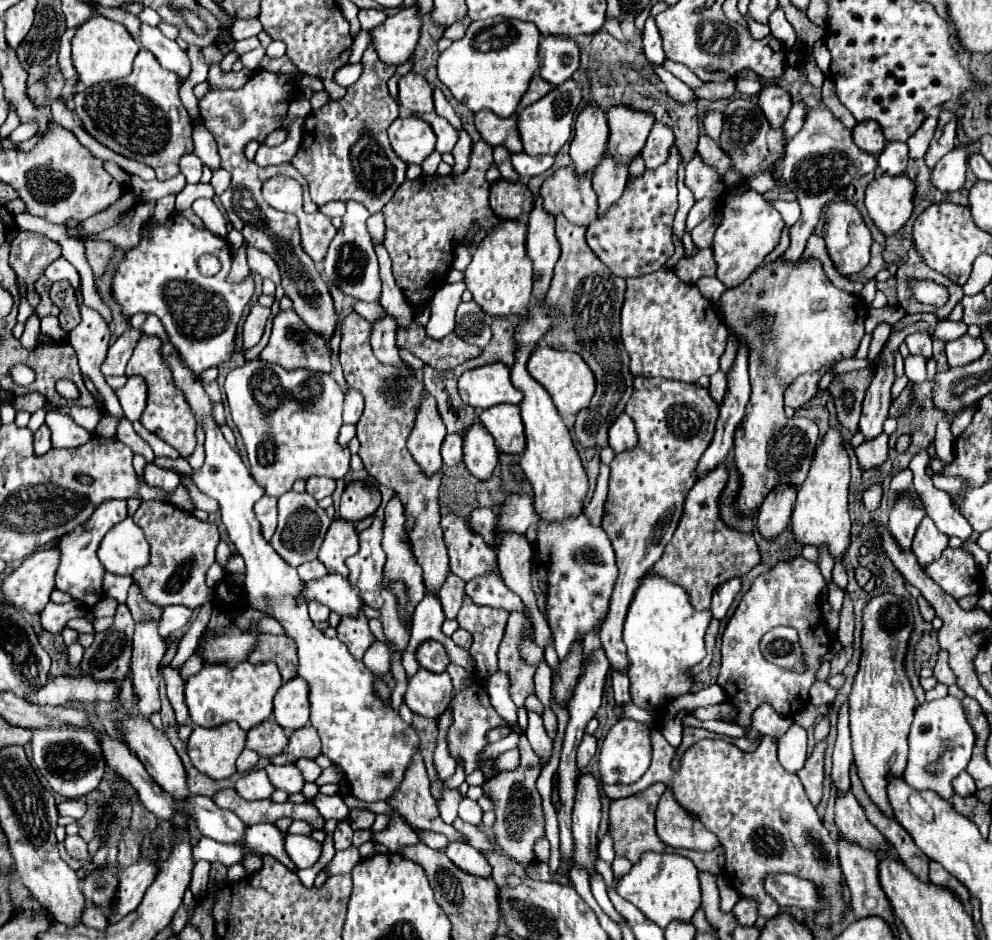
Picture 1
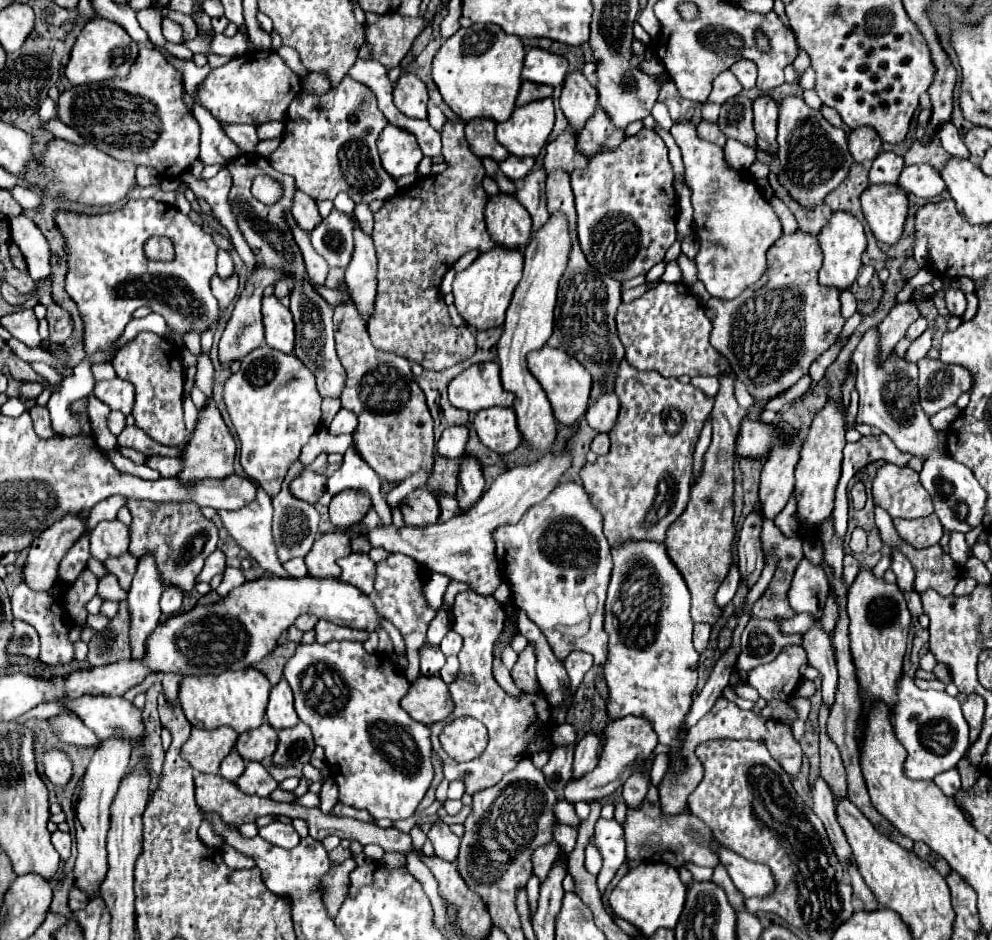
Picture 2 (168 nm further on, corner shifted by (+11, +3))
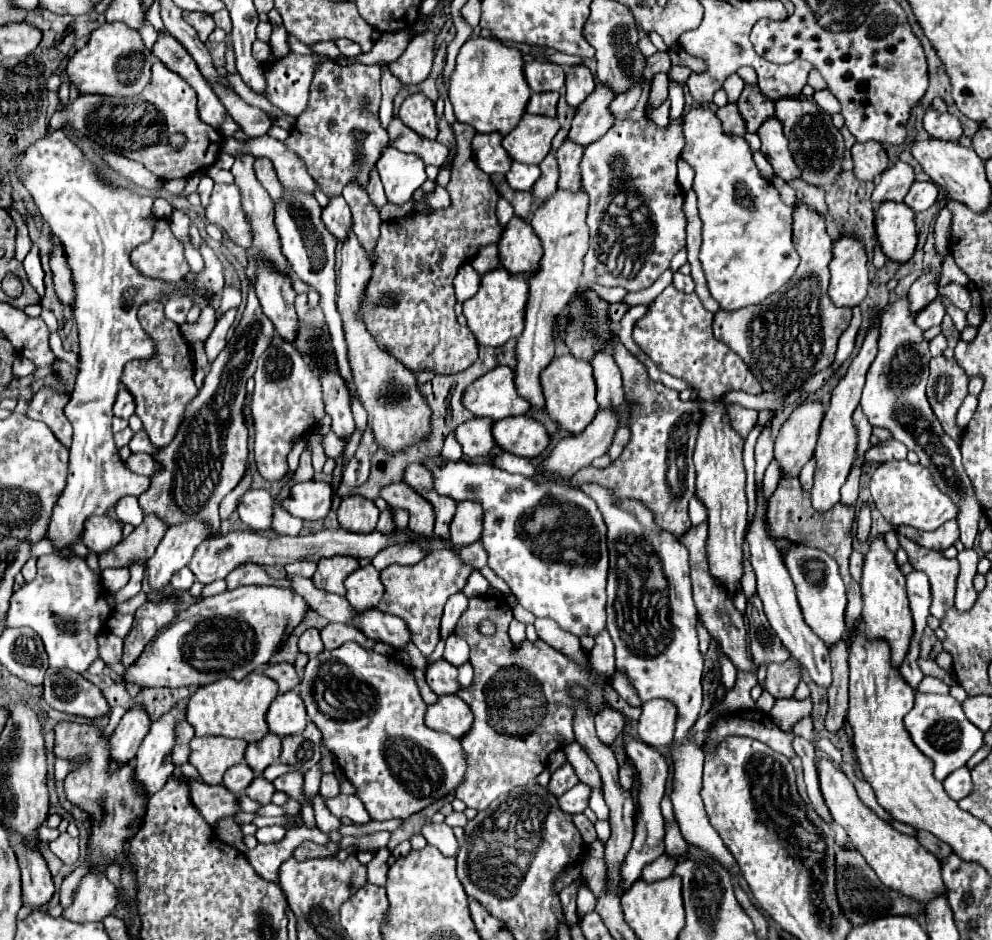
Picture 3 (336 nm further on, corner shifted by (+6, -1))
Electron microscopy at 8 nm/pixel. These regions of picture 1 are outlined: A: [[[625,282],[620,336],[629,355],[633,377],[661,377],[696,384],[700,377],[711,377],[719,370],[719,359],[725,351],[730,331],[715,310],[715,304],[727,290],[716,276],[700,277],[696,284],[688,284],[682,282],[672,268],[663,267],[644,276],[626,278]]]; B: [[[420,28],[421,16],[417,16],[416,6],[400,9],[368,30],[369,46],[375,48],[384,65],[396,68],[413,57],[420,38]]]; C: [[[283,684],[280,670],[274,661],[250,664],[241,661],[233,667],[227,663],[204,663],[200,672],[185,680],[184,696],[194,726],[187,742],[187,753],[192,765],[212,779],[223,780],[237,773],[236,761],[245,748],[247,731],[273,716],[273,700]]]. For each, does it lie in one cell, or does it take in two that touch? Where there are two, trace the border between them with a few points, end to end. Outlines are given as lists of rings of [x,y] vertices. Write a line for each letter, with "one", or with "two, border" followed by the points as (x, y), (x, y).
A: two, border (696, 284), (695, 286), (699, 292), (714, 304)
B: one
C: two, border (194, 725), (210, 727), (231, 720), (246, 732)

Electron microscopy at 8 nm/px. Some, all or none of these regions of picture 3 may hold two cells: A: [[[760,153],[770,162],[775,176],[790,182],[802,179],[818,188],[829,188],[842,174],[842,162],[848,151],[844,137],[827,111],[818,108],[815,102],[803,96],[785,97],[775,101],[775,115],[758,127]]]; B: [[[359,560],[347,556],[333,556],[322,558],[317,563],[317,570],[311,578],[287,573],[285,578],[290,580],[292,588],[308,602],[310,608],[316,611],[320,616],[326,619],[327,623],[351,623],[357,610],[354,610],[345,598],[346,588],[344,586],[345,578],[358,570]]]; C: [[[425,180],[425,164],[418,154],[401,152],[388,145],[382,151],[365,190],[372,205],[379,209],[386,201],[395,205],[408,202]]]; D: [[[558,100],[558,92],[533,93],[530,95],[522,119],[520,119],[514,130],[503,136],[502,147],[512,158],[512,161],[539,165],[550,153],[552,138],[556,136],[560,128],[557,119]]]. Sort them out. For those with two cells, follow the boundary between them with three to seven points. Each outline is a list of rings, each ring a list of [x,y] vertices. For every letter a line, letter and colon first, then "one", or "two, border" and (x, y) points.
A: two, border (775, 114), (782, 125), (788, 149), (798, 168), (799, 178)
B: two, border (312, 579), (312, 582), (320, 589), (343, 596)
C: two, border (375, 167), (381, 184), (387, 200)
D: two, border (525, 112), (541, 114), (556, 117)

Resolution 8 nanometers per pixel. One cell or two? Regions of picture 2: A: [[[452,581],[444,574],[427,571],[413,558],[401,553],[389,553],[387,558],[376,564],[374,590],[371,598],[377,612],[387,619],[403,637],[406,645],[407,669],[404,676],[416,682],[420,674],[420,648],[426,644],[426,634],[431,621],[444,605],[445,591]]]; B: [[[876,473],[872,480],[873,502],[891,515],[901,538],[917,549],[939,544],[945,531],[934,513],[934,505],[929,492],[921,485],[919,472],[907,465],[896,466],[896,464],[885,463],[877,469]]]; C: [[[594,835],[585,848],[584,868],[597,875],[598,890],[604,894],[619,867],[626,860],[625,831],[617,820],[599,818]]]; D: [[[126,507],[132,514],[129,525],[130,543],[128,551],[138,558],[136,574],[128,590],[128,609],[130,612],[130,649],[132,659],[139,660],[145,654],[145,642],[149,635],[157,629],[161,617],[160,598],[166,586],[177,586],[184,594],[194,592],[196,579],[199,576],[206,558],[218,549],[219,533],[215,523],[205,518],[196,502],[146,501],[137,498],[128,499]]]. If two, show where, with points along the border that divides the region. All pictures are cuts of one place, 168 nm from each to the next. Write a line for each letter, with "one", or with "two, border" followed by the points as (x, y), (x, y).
A: two, border (427, 571), (423, 577), (422, 592), (426, 601), (437, 609)
B: two, border (933, 513), (914, 519), (901, 517), (893, 519)
C: two, border (594, 835), (593, 844), (601, 857), (601, 867), (597, 875)
D: two, border (138, 558), (144, 553), (151, 552), (161, 574), (161, 580), (166, 585)

